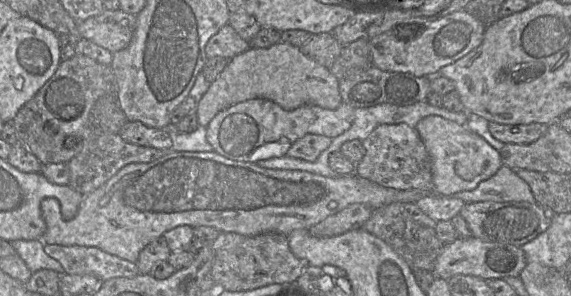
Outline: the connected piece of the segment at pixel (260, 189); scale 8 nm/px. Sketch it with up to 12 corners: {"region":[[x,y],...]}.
{"region":[[214,151],[127,164],[44,245],[137,263],[181,225],[309,229],[433,190],[262,168]]}

